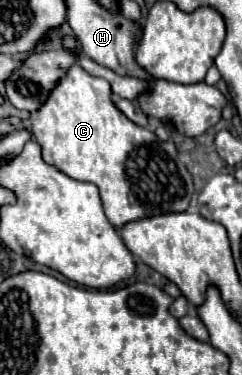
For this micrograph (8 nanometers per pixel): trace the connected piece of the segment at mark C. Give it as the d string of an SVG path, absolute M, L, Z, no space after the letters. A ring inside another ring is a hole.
M78 65L70 67L66 77L50 93L48 101L30 119L30 129L34 139L42 145L44 161L76 181L94 183L100 189L104 213L116 229L146 217L188 211L194 195L194 181L190 171L184 167L176 145L172 141L160 141L148 127L132 123L116 109L110 95L112 91L106 79L92 77Z

